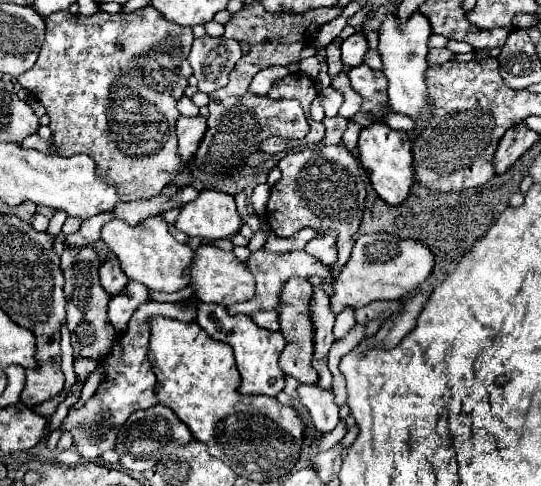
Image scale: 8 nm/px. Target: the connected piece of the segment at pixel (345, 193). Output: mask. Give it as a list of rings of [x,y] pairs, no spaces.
[[[310,145],[302,151],[288,153],[278,163],[282,177],[270,191],[268,201],[268,225],[278,237],[290,237],[296,231],[310,227],[318,229],[318,233],[336,231],[338,233],[338,261],[330,265],[332,273],[340,271],[346,261],[350,259],[348,249],[354,245],[352,235],[358,231],[362,213],[364,213],[364,199],[366,199],[366,183],[362,177],[362,167],[356,157],[344,145]]]

